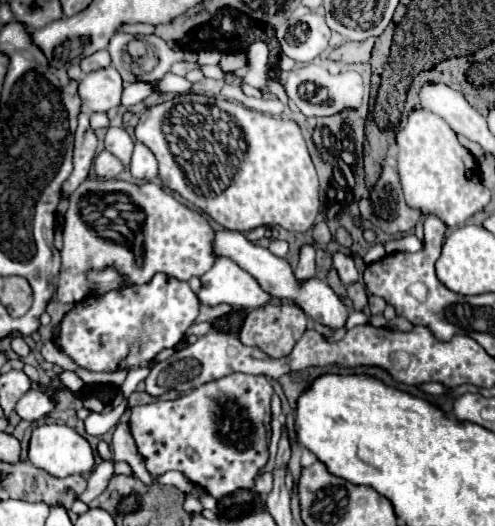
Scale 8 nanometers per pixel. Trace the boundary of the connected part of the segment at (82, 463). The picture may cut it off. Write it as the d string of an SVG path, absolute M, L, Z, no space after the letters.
M40 424L30 438L30 450L28 450L28 458L34 466L46 470L52 476L64 478L70 474L90 474L94 468L94 450L90 446L90 442L80 436L76 430L64 426L64 424Z

